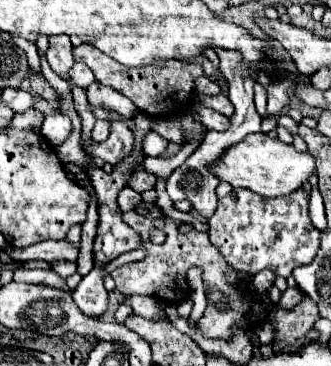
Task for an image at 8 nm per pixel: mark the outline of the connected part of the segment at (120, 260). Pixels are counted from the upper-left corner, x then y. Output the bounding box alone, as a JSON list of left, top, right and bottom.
[102,249,146,275]

